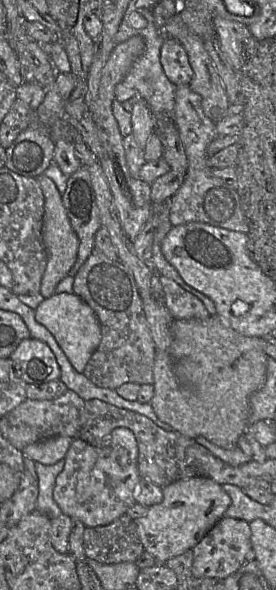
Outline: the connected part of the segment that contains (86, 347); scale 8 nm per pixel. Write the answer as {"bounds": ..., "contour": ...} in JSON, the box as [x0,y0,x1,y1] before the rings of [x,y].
{"bounds":[34,293,101,373],"contour":[[[54,293],[45,298],[34,312],[36,321],[54,336],[73,368],[83,373],[101,341],[100,324],[92,308],[74,293]]]}

